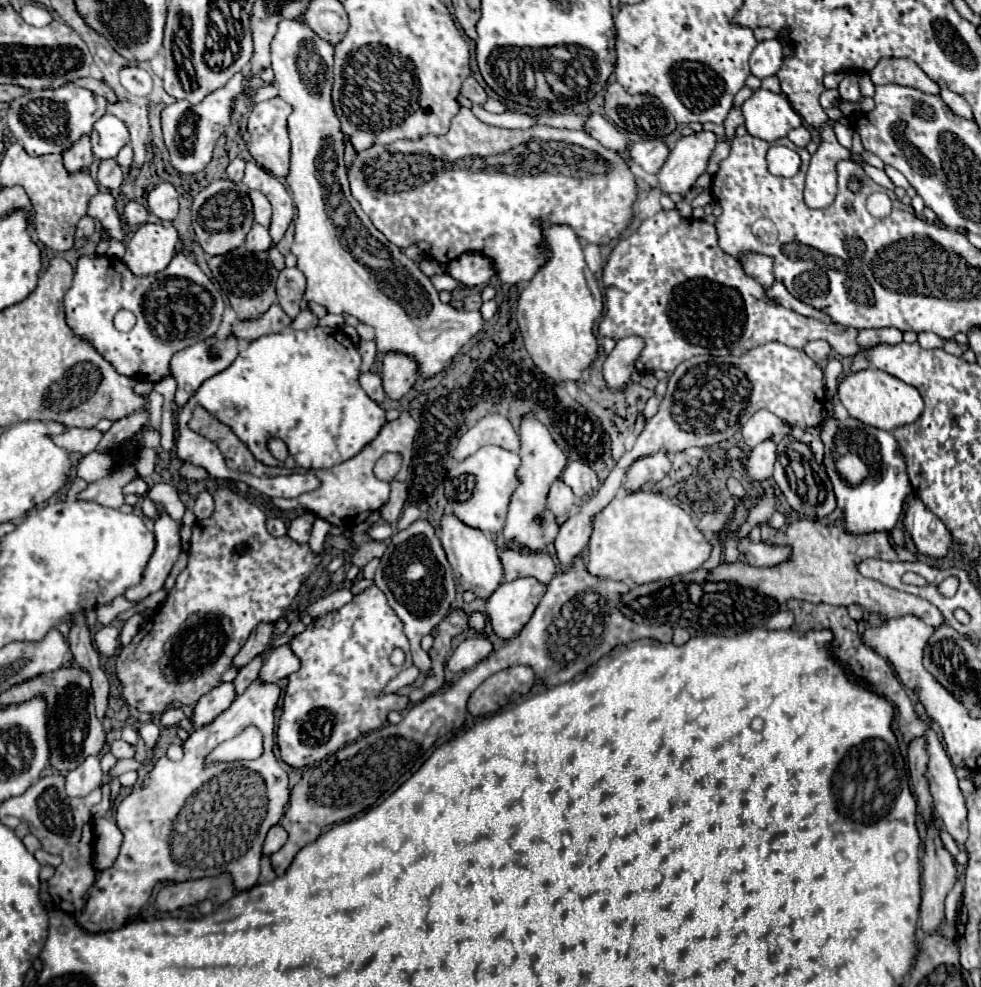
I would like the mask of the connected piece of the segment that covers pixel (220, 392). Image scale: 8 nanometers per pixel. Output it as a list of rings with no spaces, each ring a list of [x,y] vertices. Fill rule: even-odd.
[[[316,326],[310,330],[284,330],[278,334],[262,336],[244,348],[234,364],[224,372],[206,380],[198,392],[188,400],[188,404],[178,412],[178,458],[184,462],[202,466],[214,478],[232,478],[234,472],[226,466],[224,456],[220,454],[218,446],[202,438],[200,434],[188,428],[188,420],[198,404],[202,404],[212,416],[220,422],[228,424],[232,432],[246,442],[250,452],[268,466],[284,466],[284,468],[332,468],[344,460],[356,456],[368,442],[372,442],[380,428],[386,424],[384,410],[372,402],[366,392],[358,384],[360,374],[360,354],[352,340],[344,336],[340,328],[330,326]],[[268,438],[280,438],[286,442],[290,456],[284,462],[278,462],[266,448]]]

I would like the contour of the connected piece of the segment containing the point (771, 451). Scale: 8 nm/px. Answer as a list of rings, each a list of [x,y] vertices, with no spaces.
[[[766,440],[766,442],[750,448],[740,462],[746,468],[748,478],[762,484],[772,478],[772,468],[776,462],[776,444],[772,440]]]

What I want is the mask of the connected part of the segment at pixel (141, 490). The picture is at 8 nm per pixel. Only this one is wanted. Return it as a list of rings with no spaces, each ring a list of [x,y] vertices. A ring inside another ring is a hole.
[[[136,478],[124,488],[124,494],[136,494],[138,498],[144,498],[148,494],[148,484],[142,478]]]

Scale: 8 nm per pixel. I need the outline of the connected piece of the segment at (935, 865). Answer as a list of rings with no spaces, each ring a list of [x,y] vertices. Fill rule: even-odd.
[[[938,830],[926,832],[926,854],[922,858],[922,902],[920,926],[926,934],[940,928],[944,918],[944,898],[956,880],[956,864],[942,848]]]

